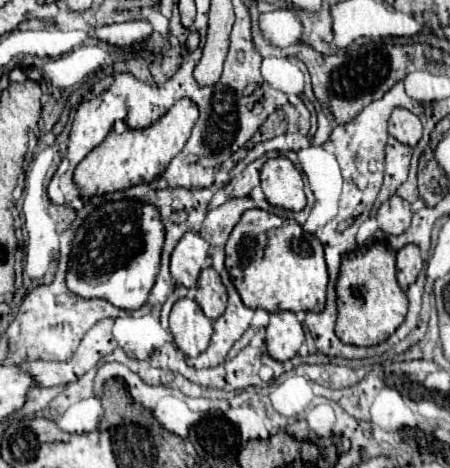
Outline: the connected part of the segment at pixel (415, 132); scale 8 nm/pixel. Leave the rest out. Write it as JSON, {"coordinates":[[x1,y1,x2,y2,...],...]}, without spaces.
{"coordinates":[[396,108,390,116,390,122,388,122,388,132,402,144,408,144,408,146,416,146,418,140,422,138,422,124,420,124,420,118,416,114,412,114,410,110,406,108]]}

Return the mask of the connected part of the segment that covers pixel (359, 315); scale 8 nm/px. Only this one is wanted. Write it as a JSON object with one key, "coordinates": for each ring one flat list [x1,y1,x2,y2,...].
{"coordinates":[[386,242,358,246,356,250,346,252,340,262,336,296,336,336,344,344,374,346,384,342,404,322,408,310,406,292,396,282,396,252]]}

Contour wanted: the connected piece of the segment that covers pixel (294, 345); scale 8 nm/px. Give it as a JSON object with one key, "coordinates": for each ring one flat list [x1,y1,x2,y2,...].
{"coordinates":[[274,312,270,314,270,324,266,328,266,346,274,360,290,360,298,354,304,342,304,328,294,312]]}

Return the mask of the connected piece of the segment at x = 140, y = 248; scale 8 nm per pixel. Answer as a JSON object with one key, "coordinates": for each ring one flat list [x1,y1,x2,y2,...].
{"coordinates":[[136,198,100,204,74,234,66,272,68,290,84,300,102,298,122,310,142,308,160,270,164,236,160,210,154,204]]}

